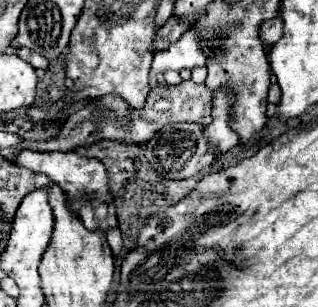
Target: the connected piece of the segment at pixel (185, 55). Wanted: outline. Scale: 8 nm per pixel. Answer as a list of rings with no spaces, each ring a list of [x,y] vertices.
[[[190,28],[186,34],[182,34],[180,40],[172,42],[164,52],[154,54],[152,60],[152,76],[158,78],[160,74],[166,74],[168,70],[192,70],[196,66],[206,66],[206,54],[202,50],[202,38],[200,32]]]

